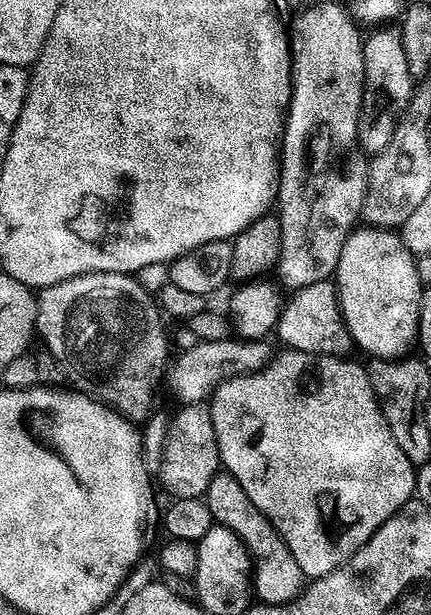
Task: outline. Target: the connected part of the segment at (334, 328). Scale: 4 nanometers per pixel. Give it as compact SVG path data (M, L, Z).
M329 280L296 291L290 303L284 305L278 318L276 335L288 349L303 351L314 356L344 357L355 343L341 314L336 285Z

